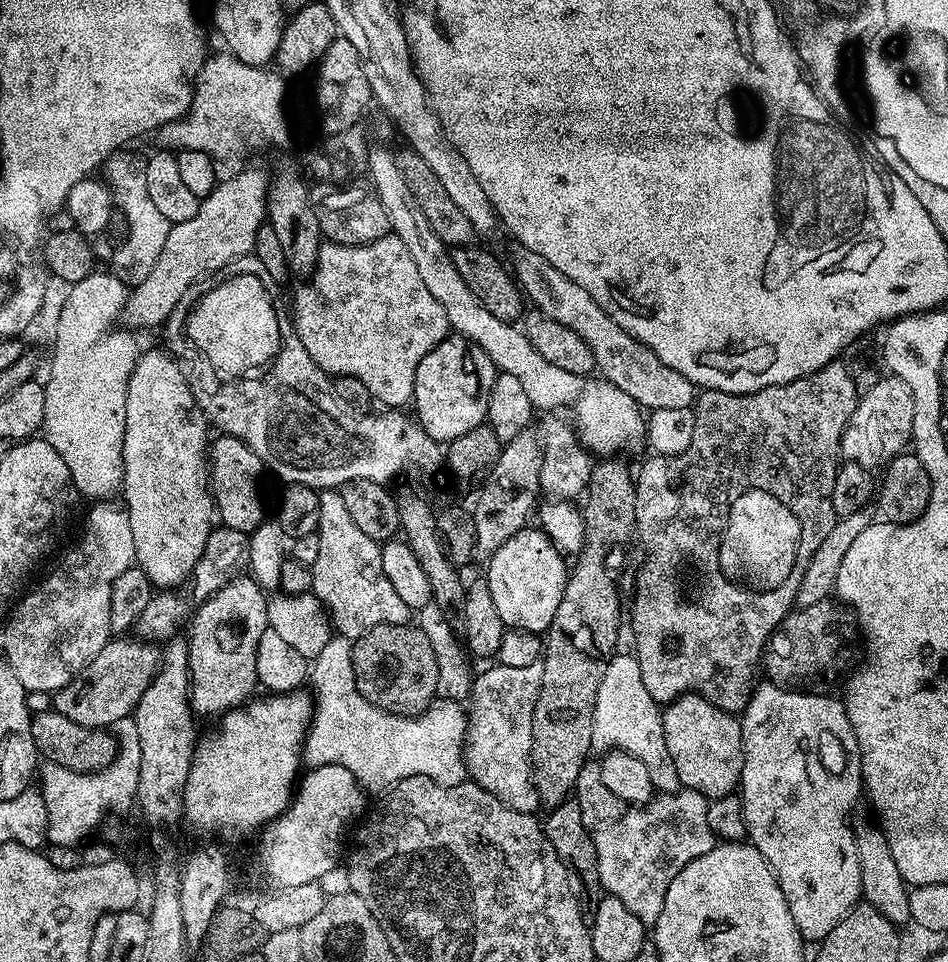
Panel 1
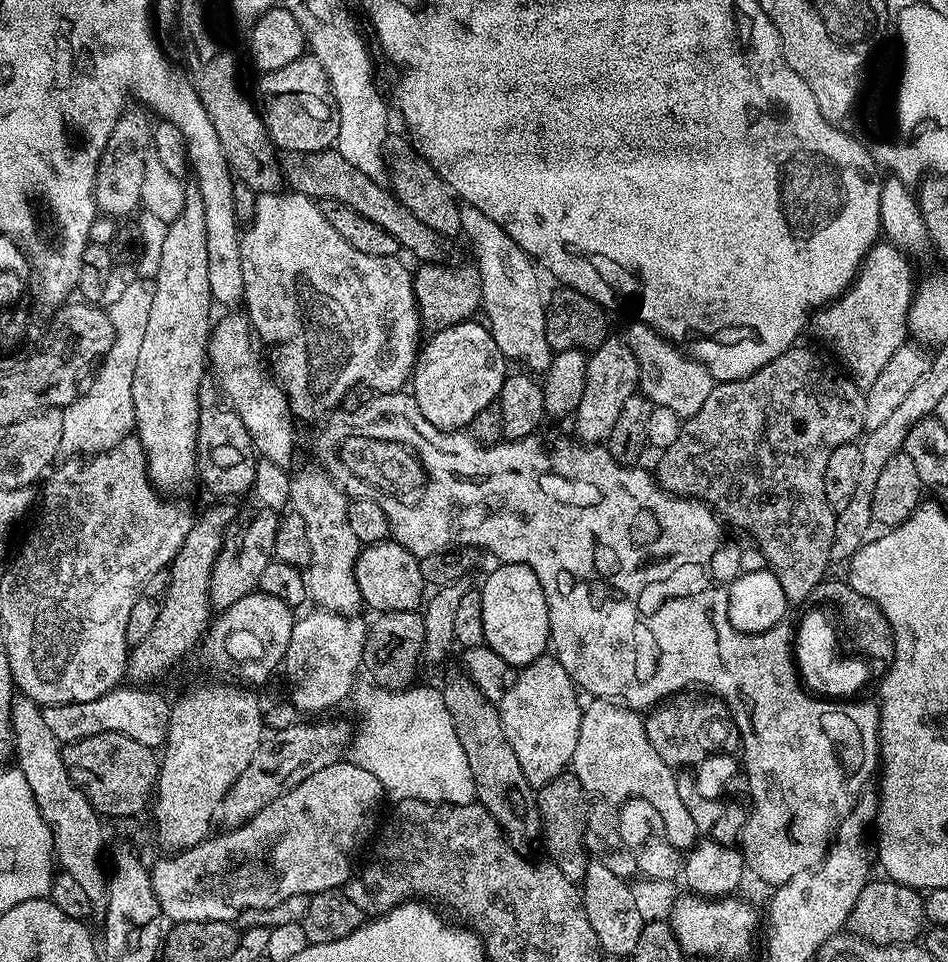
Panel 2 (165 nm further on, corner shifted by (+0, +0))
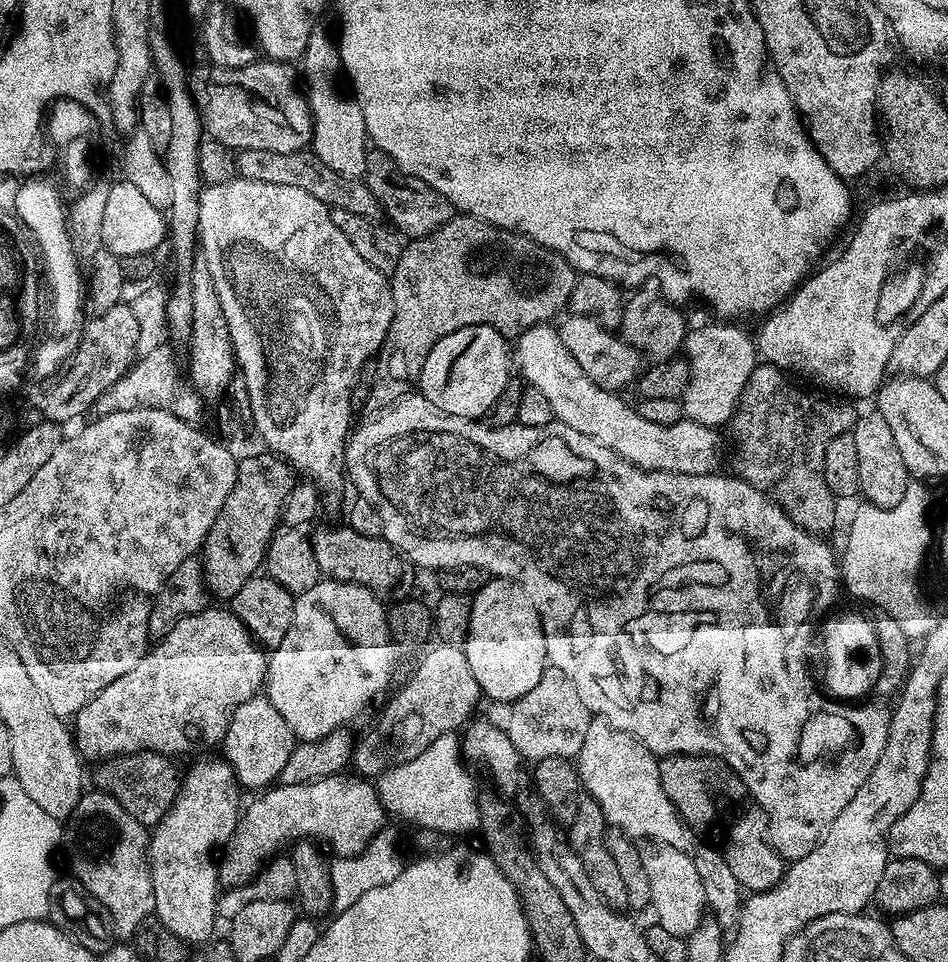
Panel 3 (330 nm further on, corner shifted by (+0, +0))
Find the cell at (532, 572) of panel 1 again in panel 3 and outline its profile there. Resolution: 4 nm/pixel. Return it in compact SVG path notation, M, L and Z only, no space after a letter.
M492 578L488 586L478 590L472 596L472 613L470 614L470 630L462 645L466 654L466 662L470 662L470 671L478 682L481 693L503 706L511 705L513 700L522 698L534 687L534 682L542 678L546 667L544 650L544 631L538 626L536 607L529 604L526 590L514 586L511 580Z

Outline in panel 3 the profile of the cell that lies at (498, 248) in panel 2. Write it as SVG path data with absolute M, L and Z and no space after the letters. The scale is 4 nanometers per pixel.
M551 323L535 324L515 341L514 364L529 388L538 390L549 400L553 417L559 423L594 438L598 446L606 446L615 456L621 456L635 468L646 472L673 472L707 476L715 473L720 464L720 432L698 422L682 418L670 427L646 422L635 407L632 408L611 388L603 388L586 378L586 370L574 362L574 354L562 346L559 331Z

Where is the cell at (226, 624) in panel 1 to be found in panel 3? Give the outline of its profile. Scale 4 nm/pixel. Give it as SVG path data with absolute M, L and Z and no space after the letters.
M225 759L200 760L183 773L170 810L151 829L148 869L154 886L154 915L185 945L204 946L213 939L212 931L218 925L218 864L214 856L212 860L212 851L227 844L234 834L242 815L240 793L235 770Z

